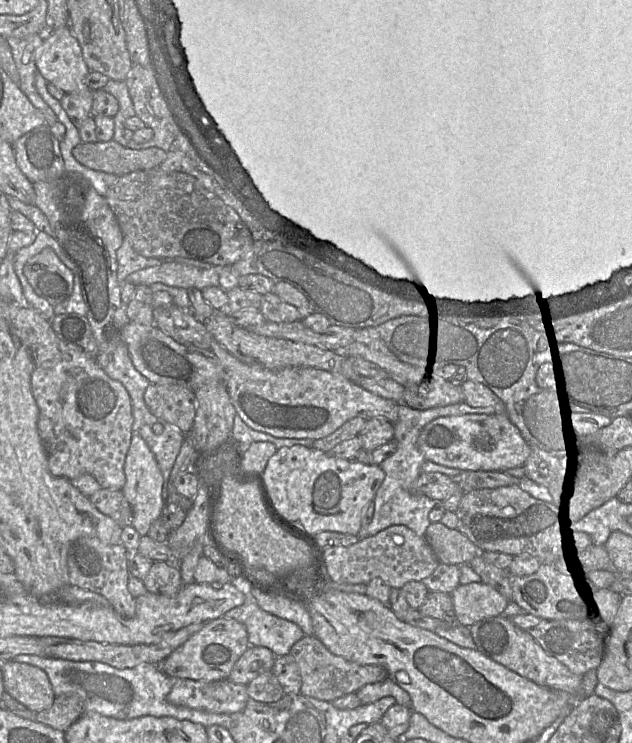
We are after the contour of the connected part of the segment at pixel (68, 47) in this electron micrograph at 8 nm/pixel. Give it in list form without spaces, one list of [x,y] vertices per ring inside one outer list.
[[[70,27],[47,31],[37,54],[36,67],[48,84],[66,94],[88,88],[86,77],[90,69]]]

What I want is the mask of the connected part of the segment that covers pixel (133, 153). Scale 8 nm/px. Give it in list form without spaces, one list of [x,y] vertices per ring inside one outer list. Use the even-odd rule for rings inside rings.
[[[115,140],[82,142],[73,149],[72,154],[80,164],[92,170],[118,176],[156,168],[167,157],[166,153],[159,148],[133,150]]]

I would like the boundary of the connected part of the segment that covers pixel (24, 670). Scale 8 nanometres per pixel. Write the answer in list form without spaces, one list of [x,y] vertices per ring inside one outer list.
[[[8,660],[1,664],[3,686],[17,702],[35,713],[49,709],[55,694],[47,674],[39,667]]]

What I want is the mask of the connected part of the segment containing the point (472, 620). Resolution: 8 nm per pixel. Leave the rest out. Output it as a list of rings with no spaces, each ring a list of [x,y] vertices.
[[[483,582],[459,585],[451,596],[457,623],[468,628],[482,619],[502,615],[509,604],[503,595]]]

